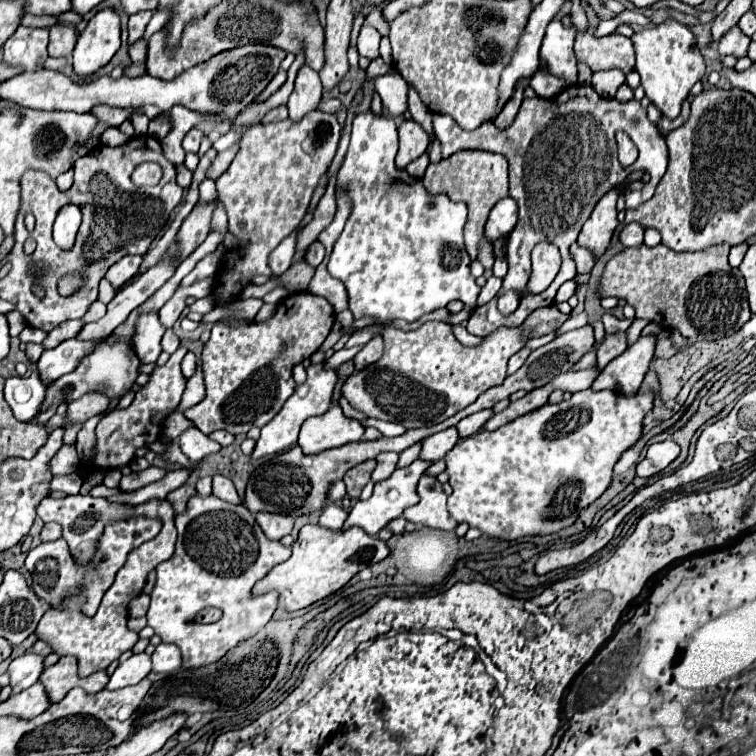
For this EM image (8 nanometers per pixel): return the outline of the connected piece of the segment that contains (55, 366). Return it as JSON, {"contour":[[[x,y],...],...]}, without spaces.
{"contour":[[[67,339],[63,341],[59,347],[43,351],[37,369],[39,369],[39,377],[43,383],[47,381],[55,381],[71,371],[75,371],[75,367],[81,363],[83,357],[87,357],[95,345],[99,341],[81,341],[81,339]]]}

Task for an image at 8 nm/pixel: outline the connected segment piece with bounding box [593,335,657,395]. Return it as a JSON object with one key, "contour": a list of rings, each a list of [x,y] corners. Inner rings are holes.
{"contour":[[[641,335],[619,357],[615,357],[595,379],[593,389],[617,389],[625,395],[641,387],[657,345],[657,335]]]}

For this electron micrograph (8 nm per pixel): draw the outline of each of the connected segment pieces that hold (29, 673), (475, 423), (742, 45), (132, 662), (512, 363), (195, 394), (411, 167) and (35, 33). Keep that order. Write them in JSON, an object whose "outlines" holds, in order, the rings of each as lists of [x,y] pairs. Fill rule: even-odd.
{"outlines":[[[[27,653],[27,655],[11,661],[7,673],[11,677],[13,693],[19,693],[39,681],[39,675],[43,671],[43,661],[45,661],[45,657],[41,657],[37,653]]],[[[483,409],[483,411],[479,411],[479,413],[471,415],[471,417],[465,417],[465,419],[461,419],[461,423],[457,425],[459,439],[465,439],[465,437],[469,437],[469,435],[475,435],[477,431],[481,431],[483,423],[485,423],[485,421],[487,421],[491,415],[493,415],[493,413],[491,413],[491,409]]],[[[733,27],[717,45],[719,49],[719,55],[721,57],[727,57],[727,55],[733,55],[735,59],[741,59],[747,55],[747,47],[749,47],[751,39],[747,39],[745,35],[739,35],[739,27]]],[[[147,653],[131,655],[127,661],[119,663],[106,688],[112,691],[127,687],[127,685],[137,685],[141,679],[149,675],[149,671],[151,671],[151,657]]],[[[525,347],[525,349],[521,349],[519,353],[515,353],[515,355],[510,358],[507,374],[511,375],[515,373],[515,371],[525,363],[525,359],[527,359],[527,355],[529,355],[529,353],[531,353],[531,349],[527,349],[527,347]]],[[[198,358],[193,377],[187,379],[187,387],[185,387],[183,399],[181,399],[181,403],[179,403],[179,411],[185,411],[185,409],[197,405],[197,403],[203,401],[203,397],[205,397],[205,383],[203,383],[203,371],[201,366],[202,360]]],[[[425,152],[421,157],[416,159],[415,161],[412,161],[407,167],[407,172],[416,178],[423,177],[427,166],[429,165],[429,155],[427,152]]],[[[19,27],[11,39],[5,43],[5,61],[11,65],[23,65],[25,71],[41,69],[41,63],[47,59],[47,29]]]]}

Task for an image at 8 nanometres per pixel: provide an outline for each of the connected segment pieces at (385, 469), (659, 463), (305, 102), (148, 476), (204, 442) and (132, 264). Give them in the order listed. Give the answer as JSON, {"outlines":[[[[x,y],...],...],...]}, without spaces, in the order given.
{"outlines":[[[[381,453],[381,455],[377,455],[377,457],[375,457],[377,467],[375,467],[373,475],[371,475],[371,481],[377,483],[377,481],[387,479],[387,477],[395,471],[395,463],[397,463],[397,459],[399,459],[397,453]]],[[[667,439],[663,443],[655,443],[647,449],[645,459],[637,465],[637,477],[653,477],[661,473],[669,463],[673,463],[679,457],[681,449],[673,439]]],[[[301,67],[295,79],[295,89],[287,103],[289,119],[295,123],[301,121],[309,111],[317,107],[321,95],[323,95],[323,87],[321,87],[319,73],[313,73],[309,67]]],[[[149,467],[145,471],[139,471],[139,473],[131,473],[127,477],[121,477],[119,481],[119,489],[121,491],[137,491],[153,481],[159,481],[167,471],[165,469],[159,469],[159,467]]],[[[189,427],[189,429],[185,429],[185,431],[181,433],[179,445],[181,445],[181,451],[183,451],[193,463],[197,463],[197,461],[205,459],[207,455],[213,455],[213,453],[217,453],[217,451],[221,449],[219,443],[215,443],[213,439],[209,439],[207,435],[203,435],[203,433],[201,433],[199,429],[195,429],[195,427]]],[[[127,255],[127,257],[123,257],[121,261],[117,261],[117,263],[107,271],[105,277],[111,281],[113,287],[119,289],[123,283],[127,283],[127,281],[137,273],[141,261],[143,261],[143,257],[139,257],[139,255]]]]}

